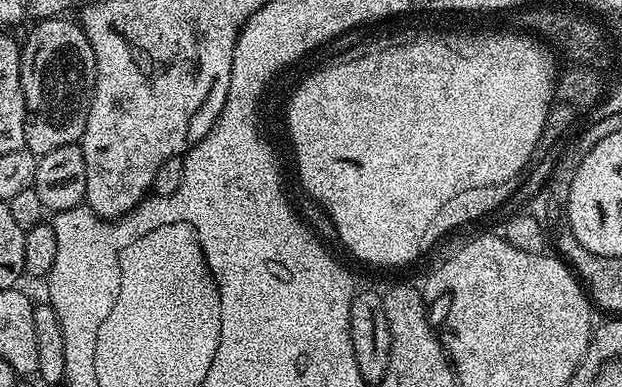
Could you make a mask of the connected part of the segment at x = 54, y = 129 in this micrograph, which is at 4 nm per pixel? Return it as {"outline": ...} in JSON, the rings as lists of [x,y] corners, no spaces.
{"outline":[[[57,16],[43,19],[31,27],[28,39],[23,39],[20,51],[20,75],[22,76],[22,92],[26,104],[26,120],[24,121],[24,145],[33,154],[39,156],[54,152],[54,148],[71,146],[79,143],[84,137],[88,109],[92,96],[96,93],[96,57],[94,48],[90,48],[90,40],[86,40],[84,29],[79,21],[68,16]]]}

